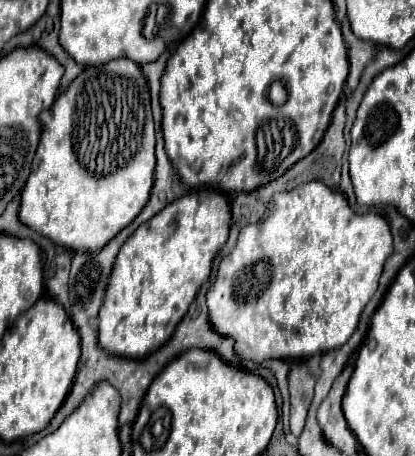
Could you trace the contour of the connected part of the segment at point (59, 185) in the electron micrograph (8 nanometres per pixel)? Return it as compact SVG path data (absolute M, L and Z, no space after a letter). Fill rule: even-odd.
M117 58L105 66L85 68L53 106L39 114L41 138L31 174L21 192L19 222L73 252L99 252L121 228L133 222L149 200L155 170L155 134L149 86L135 62Z

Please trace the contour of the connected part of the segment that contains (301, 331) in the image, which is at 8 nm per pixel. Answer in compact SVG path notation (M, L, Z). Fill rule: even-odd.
M317 180L303 182L295 190L275 194L273 204L271 204L269 212L265 214L265 218L257 223L241 228L235 248L231 250L231 254L223 256L223 260L219 262L219 270L217 270L215 282L209 288L209 292L207 292L209 322L215 328L215 332L235 340L235 354L241 360L253 360L253 362L263 362L263 360L269 360L269 358L299 360L299 358L309 358L313 354L323 354L323 352L341 348L351 338L351 334L355 332L355 328L359 324L359 316L361 316L365 304L375 294L377 280L381 276L383 264L385 264L385 260L387 260L387 256L391 252L393 252L393 238L391 238L389 224L387 224L387 220L383 216L379 216L379 214L355 214L349 208L347 198L341 192L333 192L331 188L327 188L325 184L321 184Z

